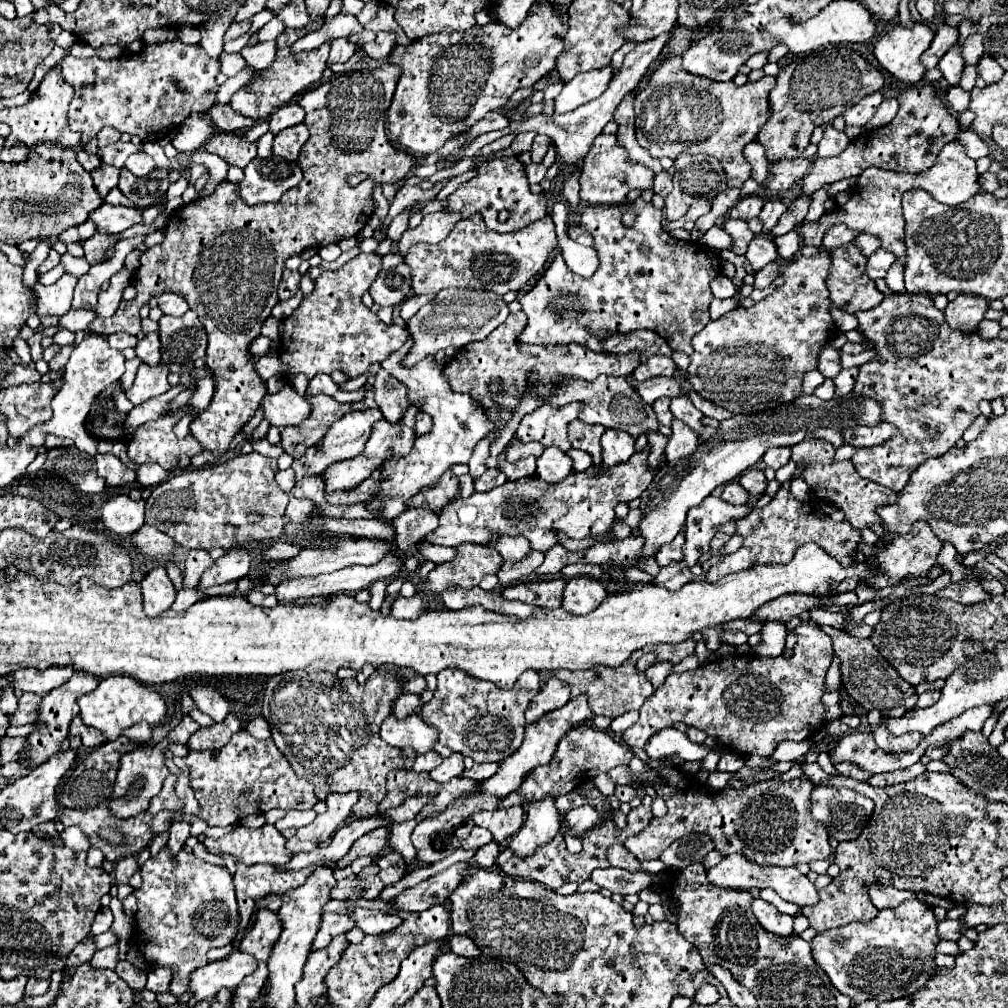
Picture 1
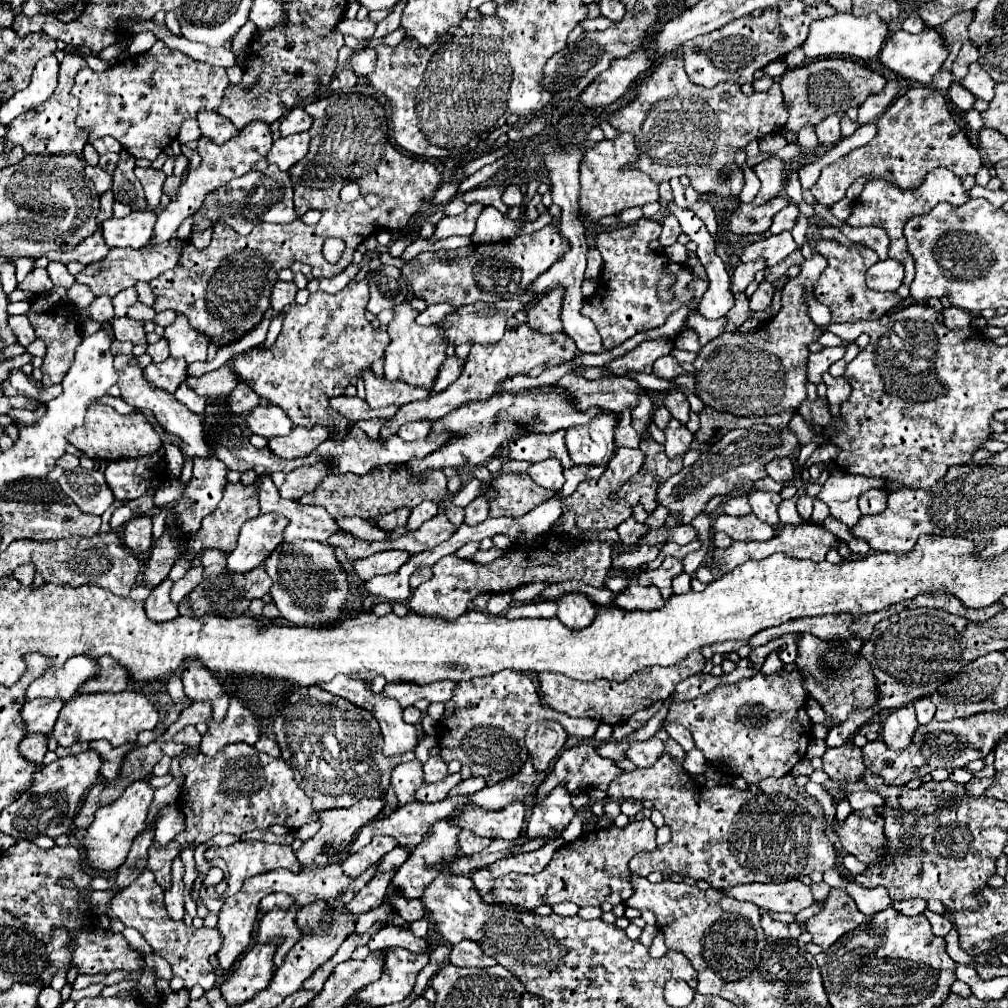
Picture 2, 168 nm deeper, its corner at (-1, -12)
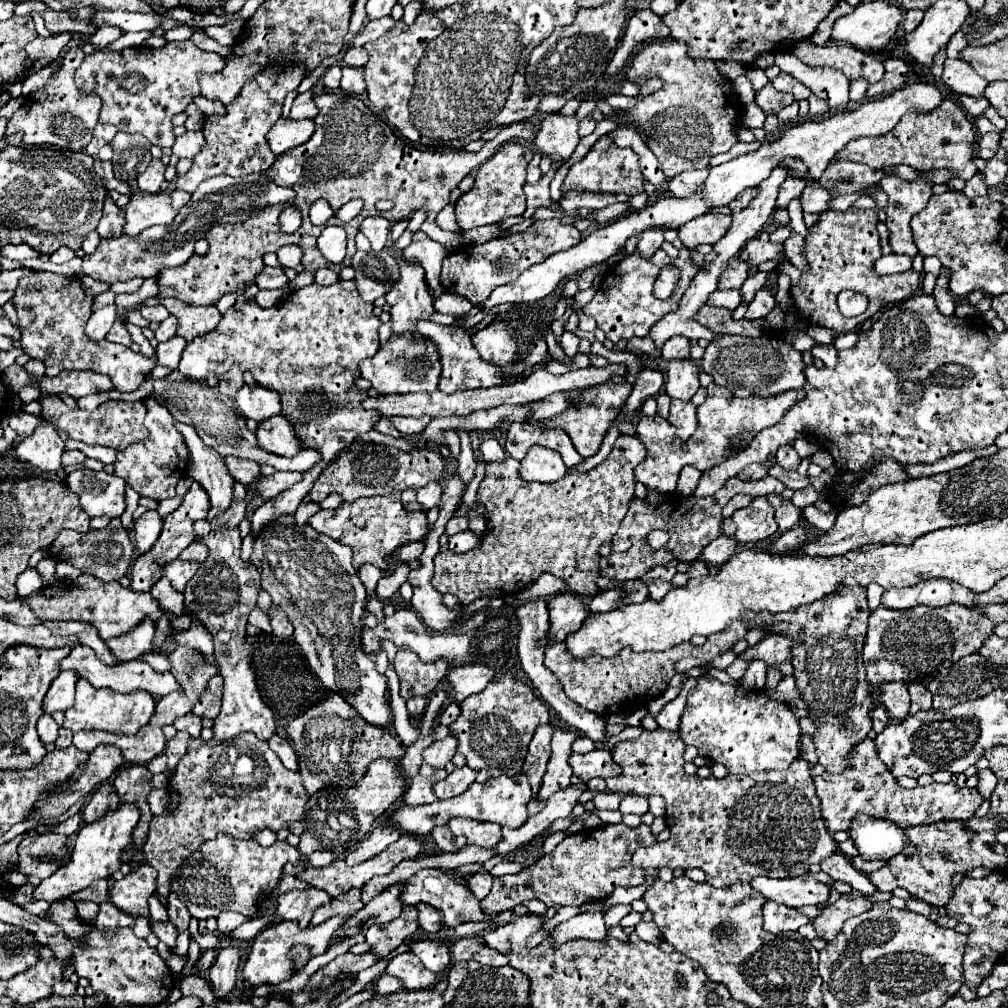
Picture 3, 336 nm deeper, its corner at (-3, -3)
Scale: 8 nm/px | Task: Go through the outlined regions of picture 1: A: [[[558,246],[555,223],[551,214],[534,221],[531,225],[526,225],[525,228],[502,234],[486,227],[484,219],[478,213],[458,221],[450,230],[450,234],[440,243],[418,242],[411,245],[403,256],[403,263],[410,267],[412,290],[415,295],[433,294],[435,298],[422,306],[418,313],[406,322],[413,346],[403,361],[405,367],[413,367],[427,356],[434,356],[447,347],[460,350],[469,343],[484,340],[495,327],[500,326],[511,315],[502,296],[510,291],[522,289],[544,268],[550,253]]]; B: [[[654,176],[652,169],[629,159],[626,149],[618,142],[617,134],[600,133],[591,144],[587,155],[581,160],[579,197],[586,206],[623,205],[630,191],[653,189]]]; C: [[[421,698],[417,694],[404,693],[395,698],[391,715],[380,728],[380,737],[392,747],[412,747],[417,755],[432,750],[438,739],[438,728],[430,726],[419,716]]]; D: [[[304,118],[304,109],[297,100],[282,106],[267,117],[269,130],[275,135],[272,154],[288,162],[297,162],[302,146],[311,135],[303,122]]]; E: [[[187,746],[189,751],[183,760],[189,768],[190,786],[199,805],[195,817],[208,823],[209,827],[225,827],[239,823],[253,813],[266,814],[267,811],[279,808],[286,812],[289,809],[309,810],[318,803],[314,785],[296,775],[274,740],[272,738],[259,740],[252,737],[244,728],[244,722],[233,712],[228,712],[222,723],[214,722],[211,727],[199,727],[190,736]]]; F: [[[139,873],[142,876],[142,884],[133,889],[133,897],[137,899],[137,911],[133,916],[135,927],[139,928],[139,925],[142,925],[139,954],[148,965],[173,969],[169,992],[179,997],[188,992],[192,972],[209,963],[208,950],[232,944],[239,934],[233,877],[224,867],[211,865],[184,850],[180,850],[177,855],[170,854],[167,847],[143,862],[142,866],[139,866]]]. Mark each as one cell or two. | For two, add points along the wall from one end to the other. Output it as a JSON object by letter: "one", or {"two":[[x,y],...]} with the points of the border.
{"A":{"two":[[436,295],[447,286],[470,286],[493,291],[501,296]]},"B":"one","C":{"two":[[417,713],[412,712],[400,719],[390,715]]},"D":{"two":[[302,122],[283,128],[275,135]]},"E":{"two":[[243,727],[222,746],[211,749],[189,750]]},"F":"one"}

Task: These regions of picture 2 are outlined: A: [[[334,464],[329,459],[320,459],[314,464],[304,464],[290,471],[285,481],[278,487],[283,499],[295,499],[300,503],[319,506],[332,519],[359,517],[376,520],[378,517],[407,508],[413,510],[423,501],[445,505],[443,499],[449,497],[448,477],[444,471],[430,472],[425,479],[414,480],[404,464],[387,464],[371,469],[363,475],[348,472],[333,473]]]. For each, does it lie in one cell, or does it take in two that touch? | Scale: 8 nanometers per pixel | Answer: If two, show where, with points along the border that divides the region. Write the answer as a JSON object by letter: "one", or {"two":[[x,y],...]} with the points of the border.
{"A":{"two":[[333,473],[327,475],[310,492],[306,492],[298,500]]}}

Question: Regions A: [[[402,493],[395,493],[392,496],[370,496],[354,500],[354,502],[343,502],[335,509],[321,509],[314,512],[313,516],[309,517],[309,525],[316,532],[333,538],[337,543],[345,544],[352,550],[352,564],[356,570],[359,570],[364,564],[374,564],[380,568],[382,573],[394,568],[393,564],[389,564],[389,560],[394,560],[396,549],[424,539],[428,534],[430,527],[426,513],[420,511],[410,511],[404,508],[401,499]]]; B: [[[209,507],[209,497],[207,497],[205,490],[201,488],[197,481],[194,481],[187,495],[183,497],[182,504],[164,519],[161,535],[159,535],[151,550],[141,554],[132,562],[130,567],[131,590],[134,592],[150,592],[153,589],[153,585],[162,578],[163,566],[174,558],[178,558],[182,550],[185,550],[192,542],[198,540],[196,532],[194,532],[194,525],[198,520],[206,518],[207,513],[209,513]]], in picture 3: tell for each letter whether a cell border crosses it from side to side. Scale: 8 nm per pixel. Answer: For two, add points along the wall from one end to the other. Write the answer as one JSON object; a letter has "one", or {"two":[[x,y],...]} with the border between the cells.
{"A":"one","B":"one"}

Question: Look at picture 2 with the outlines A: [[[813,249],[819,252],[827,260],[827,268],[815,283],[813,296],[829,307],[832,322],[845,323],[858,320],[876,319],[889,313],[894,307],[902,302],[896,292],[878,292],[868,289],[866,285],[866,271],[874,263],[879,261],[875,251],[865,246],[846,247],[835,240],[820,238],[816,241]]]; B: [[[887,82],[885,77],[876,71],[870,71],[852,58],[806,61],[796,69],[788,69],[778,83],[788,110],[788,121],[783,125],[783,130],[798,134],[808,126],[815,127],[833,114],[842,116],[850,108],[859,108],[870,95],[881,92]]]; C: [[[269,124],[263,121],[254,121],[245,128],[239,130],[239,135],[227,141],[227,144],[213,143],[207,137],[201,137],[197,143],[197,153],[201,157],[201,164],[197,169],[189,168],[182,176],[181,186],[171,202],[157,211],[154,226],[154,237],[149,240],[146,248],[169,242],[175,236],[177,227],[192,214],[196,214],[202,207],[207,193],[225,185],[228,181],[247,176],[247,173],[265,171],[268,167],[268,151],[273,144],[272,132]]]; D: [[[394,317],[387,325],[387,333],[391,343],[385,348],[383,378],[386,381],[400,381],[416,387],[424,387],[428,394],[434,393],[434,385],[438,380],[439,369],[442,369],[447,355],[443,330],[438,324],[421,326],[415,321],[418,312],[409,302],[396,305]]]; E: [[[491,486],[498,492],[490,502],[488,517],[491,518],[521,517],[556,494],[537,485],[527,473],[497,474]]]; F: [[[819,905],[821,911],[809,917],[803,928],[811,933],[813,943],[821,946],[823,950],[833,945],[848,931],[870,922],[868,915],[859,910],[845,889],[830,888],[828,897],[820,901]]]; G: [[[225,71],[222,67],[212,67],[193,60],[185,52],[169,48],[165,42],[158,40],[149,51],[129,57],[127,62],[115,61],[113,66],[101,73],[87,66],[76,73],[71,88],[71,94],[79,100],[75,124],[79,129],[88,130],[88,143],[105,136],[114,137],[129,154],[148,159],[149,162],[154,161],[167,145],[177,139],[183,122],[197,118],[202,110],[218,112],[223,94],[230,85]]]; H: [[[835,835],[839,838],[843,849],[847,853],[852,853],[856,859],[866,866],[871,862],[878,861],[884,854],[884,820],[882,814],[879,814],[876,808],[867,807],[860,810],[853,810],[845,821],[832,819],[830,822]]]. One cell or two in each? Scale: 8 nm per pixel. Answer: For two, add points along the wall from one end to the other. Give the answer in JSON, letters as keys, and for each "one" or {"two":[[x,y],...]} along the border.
{"A":"one","B":"one","C":"one","D":"one","E":"one","F":"one","G":"one","H":"one"}

